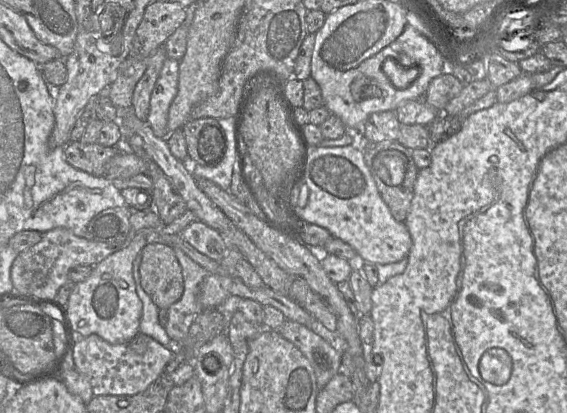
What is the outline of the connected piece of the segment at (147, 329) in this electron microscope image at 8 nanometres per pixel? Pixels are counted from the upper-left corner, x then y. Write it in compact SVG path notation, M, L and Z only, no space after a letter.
M141 253L133 261L133 277L136 284L136 293L142 301L142 315L140 319L139 331L155 339L157 342L169 349L170 337L164 327L159 324L159 308L153 303L149 295L141 286L139 266L141 263Z

